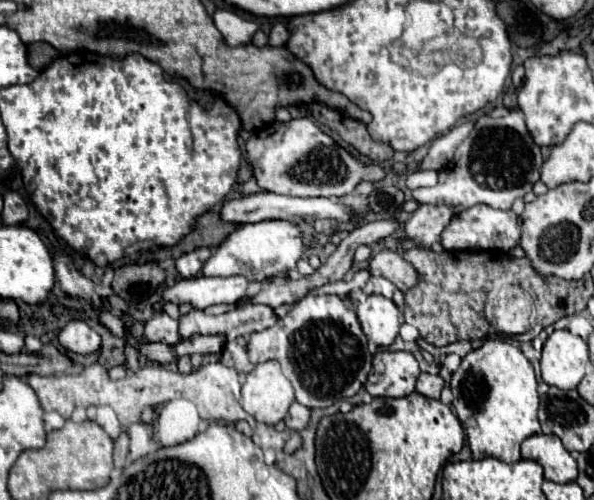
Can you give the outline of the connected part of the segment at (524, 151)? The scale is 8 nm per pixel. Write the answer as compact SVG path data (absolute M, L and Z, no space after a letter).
M512 107L504 117L484 113L474 125L470 135L456 147L452 161L438 171L438 183L412 191L418 203L444 203L456 211L478 203L494 209L510 209L514 199L532 191L532 185L540 179L542 153L526 129L522 111Z

